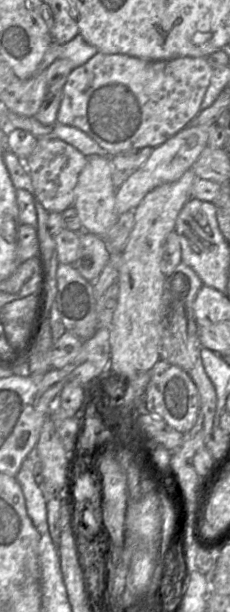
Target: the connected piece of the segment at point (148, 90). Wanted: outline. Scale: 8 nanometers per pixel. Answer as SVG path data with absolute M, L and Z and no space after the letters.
M97 52L68 75L62 89L56 123L80 129L103 148L108 157L144 147L155 148L188 126L200 113L212 71L213 68L202 57L153 61Z

